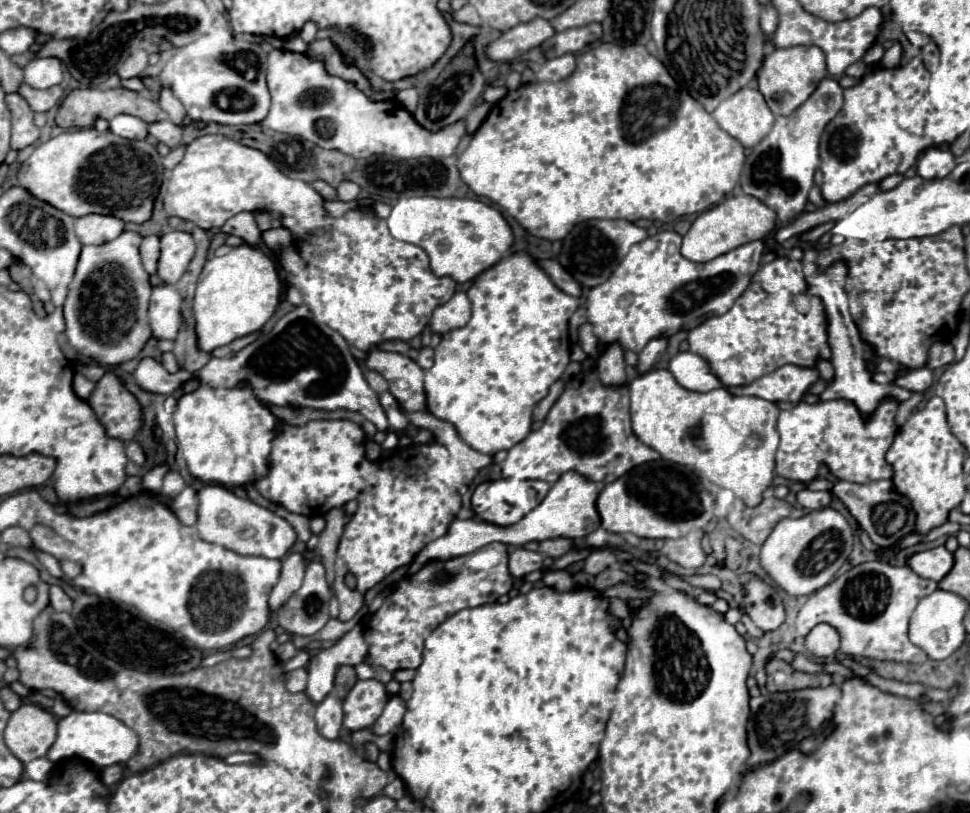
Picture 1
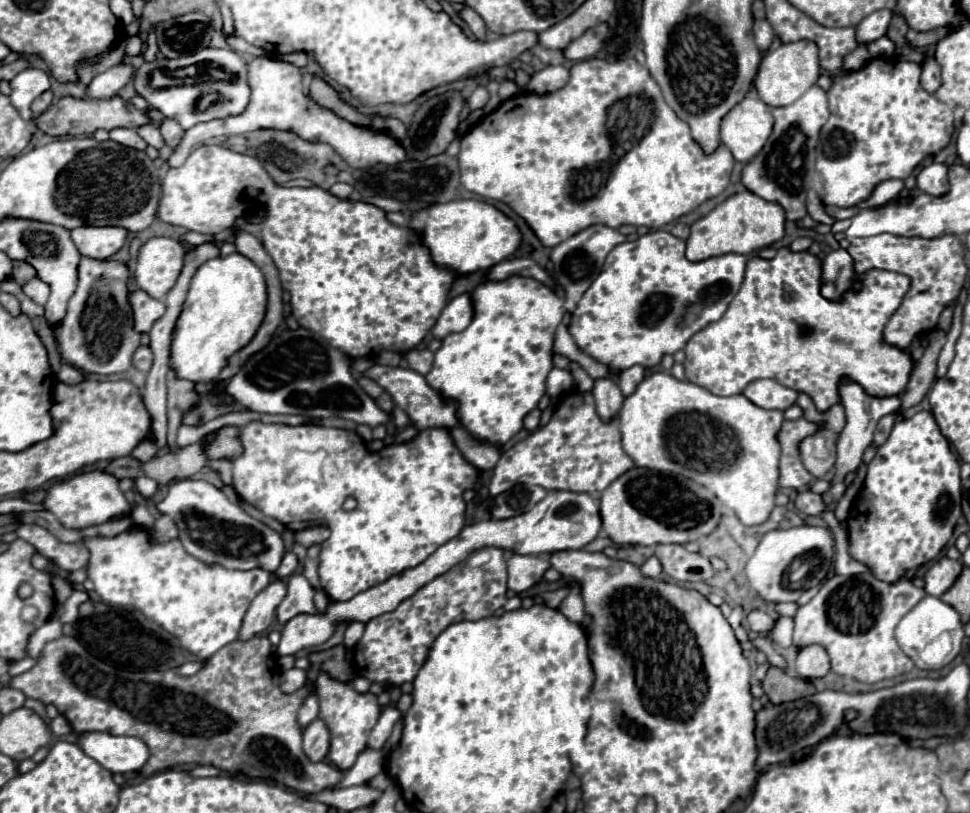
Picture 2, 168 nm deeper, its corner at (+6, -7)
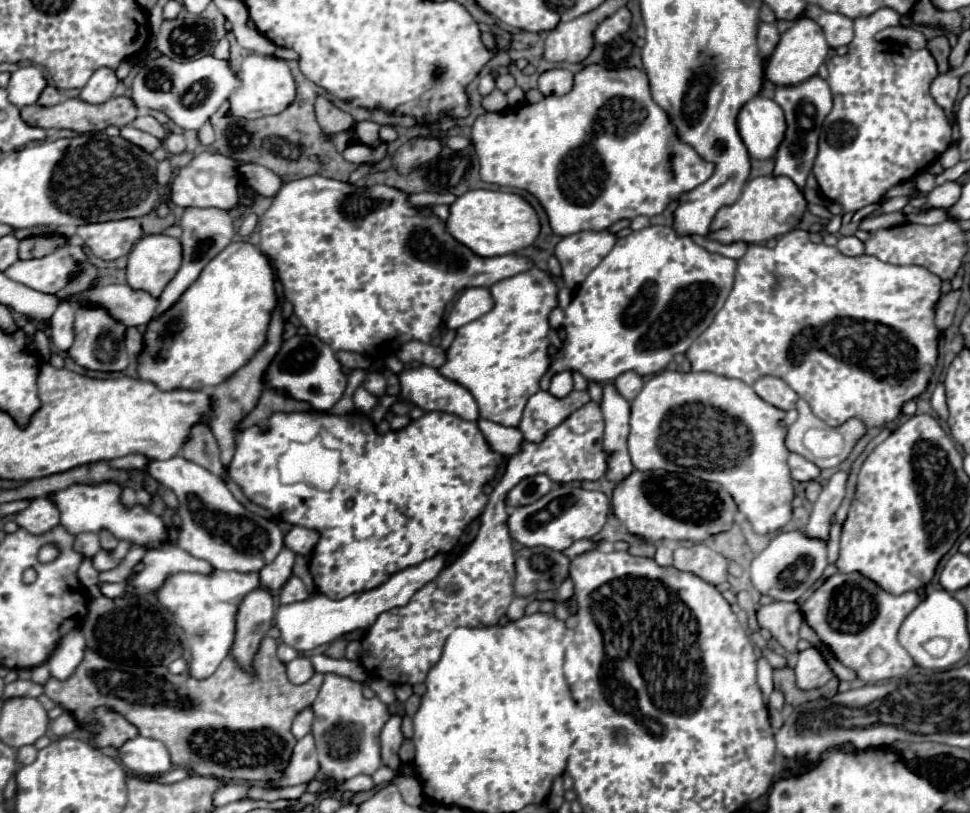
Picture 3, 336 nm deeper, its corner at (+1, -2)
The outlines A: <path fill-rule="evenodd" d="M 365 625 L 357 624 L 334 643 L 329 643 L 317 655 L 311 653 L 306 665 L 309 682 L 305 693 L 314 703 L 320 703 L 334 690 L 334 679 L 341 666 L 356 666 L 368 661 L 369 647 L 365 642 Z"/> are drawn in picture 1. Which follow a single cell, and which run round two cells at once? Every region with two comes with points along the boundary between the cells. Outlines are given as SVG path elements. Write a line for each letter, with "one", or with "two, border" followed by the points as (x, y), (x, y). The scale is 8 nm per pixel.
A: one

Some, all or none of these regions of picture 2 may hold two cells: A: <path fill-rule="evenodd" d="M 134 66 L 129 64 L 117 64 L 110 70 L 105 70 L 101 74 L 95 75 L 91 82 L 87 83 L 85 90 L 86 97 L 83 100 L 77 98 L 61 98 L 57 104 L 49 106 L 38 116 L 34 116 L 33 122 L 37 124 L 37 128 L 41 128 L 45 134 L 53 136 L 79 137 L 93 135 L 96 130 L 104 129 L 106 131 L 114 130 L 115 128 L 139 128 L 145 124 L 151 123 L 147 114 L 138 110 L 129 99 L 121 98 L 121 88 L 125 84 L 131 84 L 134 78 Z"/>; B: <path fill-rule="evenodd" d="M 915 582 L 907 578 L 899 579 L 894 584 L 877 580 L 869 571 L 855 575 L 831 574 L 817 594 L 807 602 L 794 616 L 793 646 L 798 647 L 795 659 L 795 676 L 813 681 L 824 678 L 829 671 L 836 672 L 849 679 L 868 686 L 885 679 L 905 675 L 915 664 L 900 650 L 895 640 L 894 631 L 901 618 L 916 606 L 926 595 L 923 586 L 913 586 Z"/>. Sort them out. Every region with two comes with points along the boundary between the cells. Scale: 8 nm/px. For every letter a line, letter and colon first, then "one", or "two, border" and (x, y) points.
A: two, border (120, 94), (118, 93), (106, 98), (87, 98)
B: two, border (799, 648), (811, 643), (818, 644), (829, 659), (830, 670)

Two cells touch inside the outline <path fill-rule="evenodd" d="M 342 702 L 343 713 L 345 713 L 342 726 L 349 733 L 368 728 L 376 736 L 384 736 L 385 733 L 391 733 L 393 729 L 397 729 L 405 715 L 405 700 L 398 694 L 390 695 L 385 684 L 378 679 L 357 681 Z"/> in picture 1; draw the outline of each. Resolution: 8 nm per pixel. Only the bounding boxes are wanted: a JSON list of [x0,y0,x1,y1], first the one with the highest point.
[[343,679,390,732],[370,694,405,736]]

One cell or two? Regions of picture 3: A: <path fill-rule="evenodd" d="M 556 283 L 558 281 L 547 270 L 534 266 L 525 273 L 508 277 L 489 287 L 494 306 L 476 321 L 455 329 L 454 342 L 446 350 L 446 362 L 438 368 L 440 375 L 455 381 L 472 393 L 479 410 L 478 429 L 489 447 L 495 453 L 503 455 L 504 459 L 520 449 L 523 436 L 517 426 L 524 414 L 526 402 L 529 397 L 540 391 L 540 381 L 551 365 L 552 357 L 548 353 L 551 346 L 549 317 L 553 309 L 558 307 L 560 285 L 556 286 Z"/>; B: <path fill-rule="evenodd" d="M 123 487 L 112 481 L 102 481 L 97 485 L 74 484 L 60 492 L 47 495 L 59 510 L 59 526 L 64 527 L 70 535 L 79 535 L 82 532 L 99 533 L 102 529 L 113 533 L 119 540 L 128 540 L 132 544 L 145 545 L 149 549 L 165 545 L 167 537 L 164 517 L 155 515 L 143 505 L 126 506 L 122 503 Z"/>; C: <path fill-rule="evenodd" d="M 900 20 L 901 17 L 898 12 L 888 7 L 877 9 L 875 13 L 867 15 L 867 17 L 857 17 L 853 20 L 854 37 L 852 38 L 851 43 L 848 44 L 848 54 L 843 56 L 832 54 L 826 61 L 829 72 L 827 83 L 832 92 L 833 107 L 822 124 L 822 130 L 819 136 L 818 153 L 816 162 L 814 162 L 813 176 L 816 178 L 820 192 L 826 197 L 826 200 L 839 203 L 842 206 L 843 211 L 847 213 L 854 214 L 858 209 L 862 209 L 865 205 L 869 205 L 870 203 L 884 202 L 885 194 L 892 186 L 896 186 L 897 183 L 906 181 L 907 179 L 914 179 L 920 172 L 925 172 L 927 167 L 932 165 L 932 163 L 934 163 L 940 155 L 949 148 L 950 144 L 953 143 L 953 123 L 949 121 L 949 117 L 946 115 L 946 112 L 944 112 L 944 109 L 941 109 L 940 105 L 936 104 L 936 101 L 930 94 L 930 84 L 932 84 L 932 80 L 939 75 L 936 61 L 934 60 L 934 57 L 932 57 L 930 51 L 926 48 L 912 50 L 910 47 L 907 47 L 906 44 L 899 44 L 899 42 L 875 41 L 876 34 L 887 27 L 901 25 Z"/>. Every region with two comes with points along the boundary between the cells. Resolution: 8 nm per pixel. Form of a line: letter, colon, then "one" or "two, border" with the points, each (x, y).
A: two, border (479, 418), (485, 418), (516, 428)
B: one
C: one

